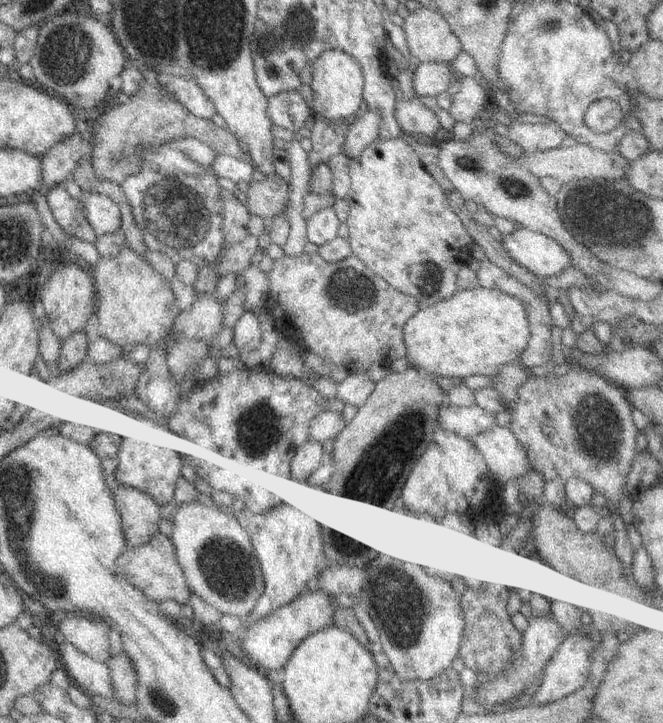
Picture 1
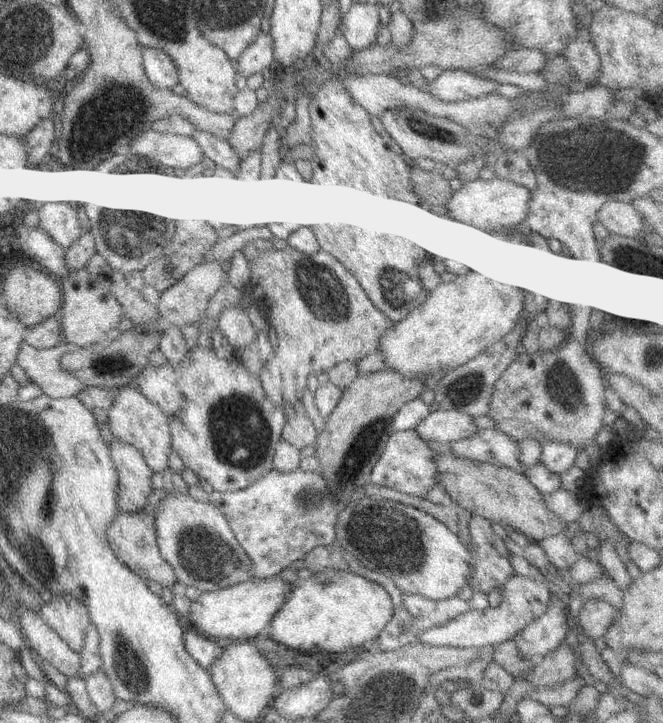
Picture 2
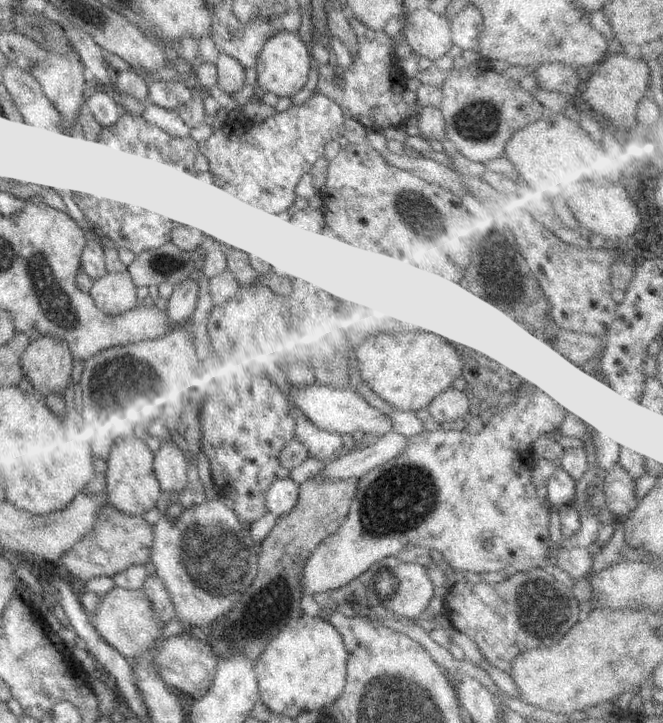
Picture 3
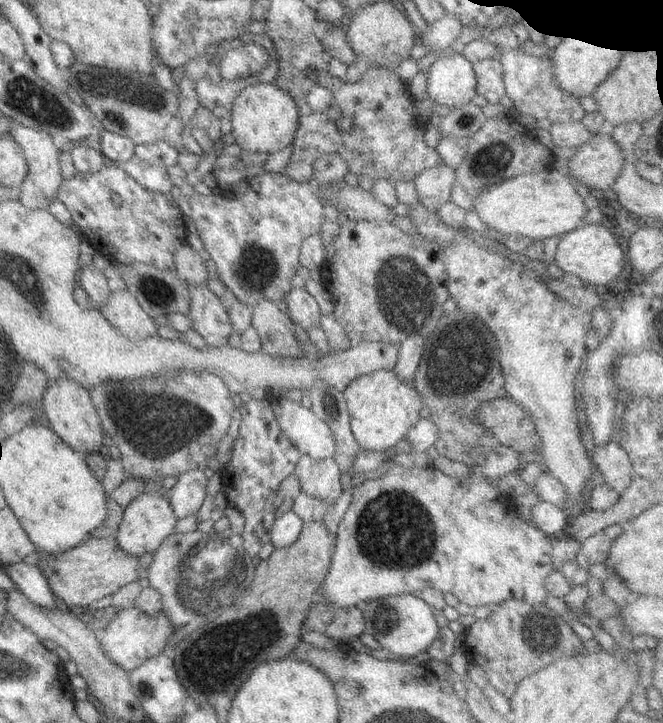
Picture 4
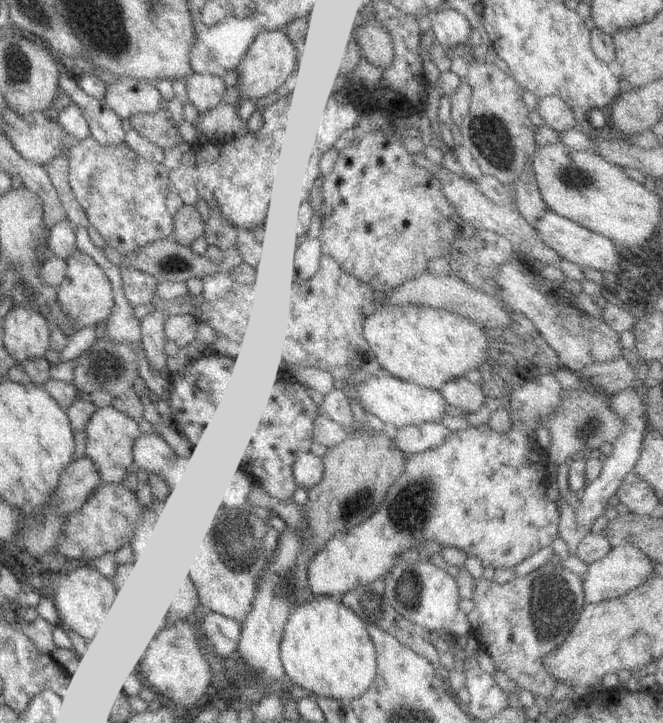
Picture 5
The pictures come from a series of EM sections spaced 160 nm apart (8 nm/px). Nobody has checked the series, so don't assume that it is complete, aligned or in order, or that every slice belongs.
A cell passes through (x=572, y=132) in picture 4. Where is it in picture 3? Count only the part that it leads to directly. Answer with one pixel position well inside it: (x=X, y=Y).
(x=552, y=77)

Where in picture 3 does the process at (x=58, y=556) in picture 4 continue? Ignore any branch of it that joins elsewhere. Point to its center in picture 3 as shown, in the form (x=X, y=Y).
(x=121, y=540)

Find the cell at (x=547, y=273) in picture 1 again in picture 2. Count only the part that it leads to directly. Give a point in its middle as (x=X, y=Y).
(x=486, y=205)

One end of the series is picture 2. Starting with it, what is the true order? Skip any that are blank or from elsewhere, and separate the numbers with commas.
2, 1, 5, 3, 4

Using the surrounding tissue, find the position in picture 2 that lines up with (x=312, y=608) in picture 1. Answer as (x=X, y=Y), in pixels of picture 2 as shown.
(x=296, y=572)

